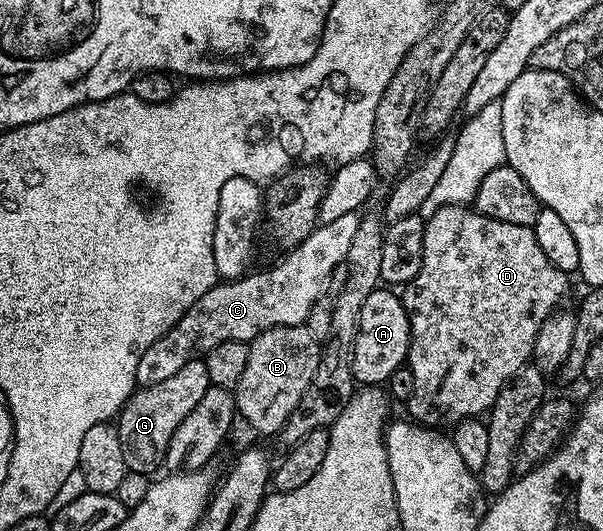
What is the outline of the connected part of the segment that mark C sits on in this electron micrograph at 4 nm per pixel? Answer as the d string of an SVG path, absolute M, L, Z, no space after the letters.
M350 213L333 219L333 223L316 224L314 231L301 244L288 248L284 252L287 254L272 269L263 269L260 273L251 271L238 279L217 283L212 289L205 291L205 295L201 295L201 299L197 299L193 307L187 309L186 315L178 318L170 328L158 334L153 347L149 347L145 355L139 357L137 371L133 374L134 380L140 386L161 383L161 379L169 379L169 375L175 375L187 361L205 355L213 347L217 347L217 343L226 341L249 343L257 335L277 325L304 324L313 303L317 303L319 296L325 292L327 281L333 275L333 271L346 262L349 243L353 243L353 235L357 235L359 219L359 213Z

